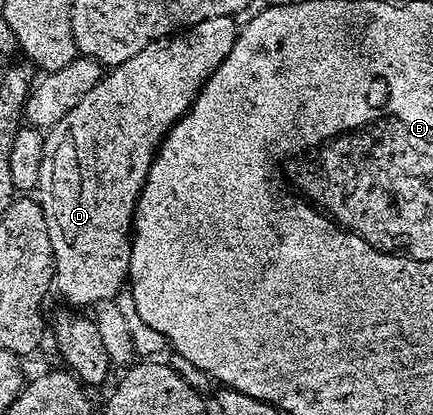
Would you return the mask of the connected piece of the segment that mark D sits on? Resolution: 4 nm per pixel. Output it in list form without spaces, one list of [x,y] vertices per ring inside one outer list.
[[[221,16],[220,18],[208,18],[204,22],[196,22],[191,28],[183,28],[182,31],[174,33],[173,36],[165,36],[159,40],[154,40],[148,46],[144,46],[144,50],[140,50],[140,54],[132,54],[132,58],[128,58],[128,62],[120,62],[119,64],[113,65],[103,75],[100,82],[96,82],[96,86],[92,86],[92,90],[88,90],[88,94],[84,94],[84,98],[80,98],[80,102],[76,102],[76,106],[72,106],[72,110],[68,110],[68,114],[64,114],[64,118],[60,118],[60,122],[56,122],[53,128],[49,129],[45,133],[46,141],[44,142],[44,162],[40,162],[40,178],[38,179],[38,187],[36,189],[36,199],[39,204],[41,204],[44,210],[44,218],[48,222],[48,238],[52,238],[52,250],[54,251],[54,284],[56,285],[56,292],[64,296],[72,306],[82,306],[78,304],[88,304],[88,306],[95,306],[103,301],[113,301],[115,296],[124,288],[127,283],[128,277],[130,275],[130,242],[132,239],[132,225],[134,223],[134,208],[138,205],[138,195],[142,193],[142,187],[146,181],[146,175],[150,169],[150,163],[154,160],[154,154],[158,151],[161,143],[166,138],[166,133],[170,131],[170,128],[174,123],[181,118],[188,109],[190,105],[193,104],[194,99],[198,96],[198,91],[206,85],[206,79],[208,79],[211,74],[213,74],[216,69],[220,66],[220,62],[224,62],[224,58],[228,56],[228,50],[232,48],[238,37],[240,28],[236,23],[235,17],[232,16]]]

